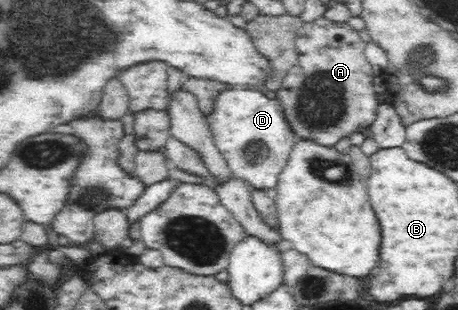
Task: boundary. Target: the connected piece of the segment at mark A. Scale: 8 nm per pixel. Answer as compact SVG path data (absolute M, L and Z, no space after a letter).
M321 16L314 21L302 23L295 39L295 46L298 60L285 75L276 99L283 109L291 130L298 138L309 139L309 142L317 143L322 147L333 148L341 138L370 128L376 119L379 104L375 99L377 93L373 85L376 72L365 57L366 42L361 40L359 31L350 27L347 22L336 23Z

